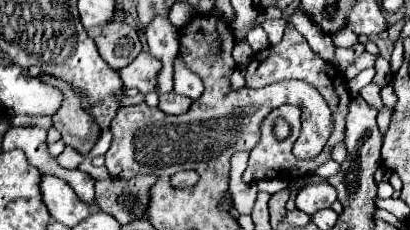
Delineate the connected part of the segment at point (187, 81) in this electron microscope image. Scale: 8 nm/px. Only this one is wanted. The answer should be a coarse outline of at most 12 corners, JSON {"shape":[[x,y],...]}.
{"shape":[[175,61],[175,93],[197,99],[201,79]]}

